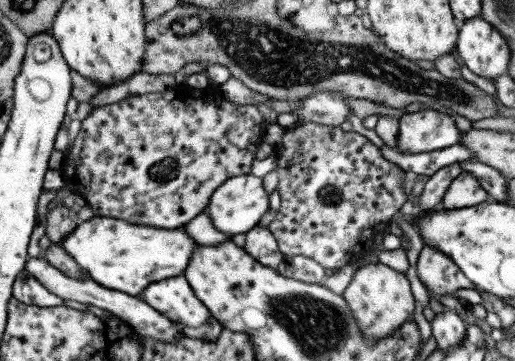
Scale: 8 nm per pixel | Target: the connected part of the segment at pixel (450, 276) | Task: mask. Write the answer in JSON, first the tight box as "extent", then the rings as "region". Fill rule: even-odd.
{"extent":[417,244,476,295],"region":[[[425,244],[418,256],[417,275],[435,295],[447,295],[457,289],[474,289],[476,285],[449,256]]]}

